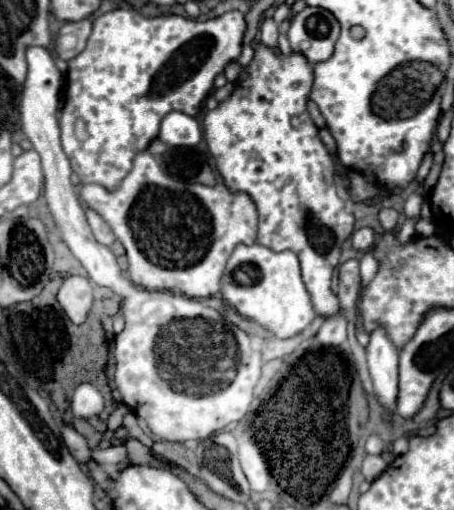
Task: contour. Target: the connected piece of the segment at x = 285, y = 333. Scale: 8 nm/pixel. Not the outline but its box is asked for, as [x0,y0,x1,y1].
[221,243,317,339]

